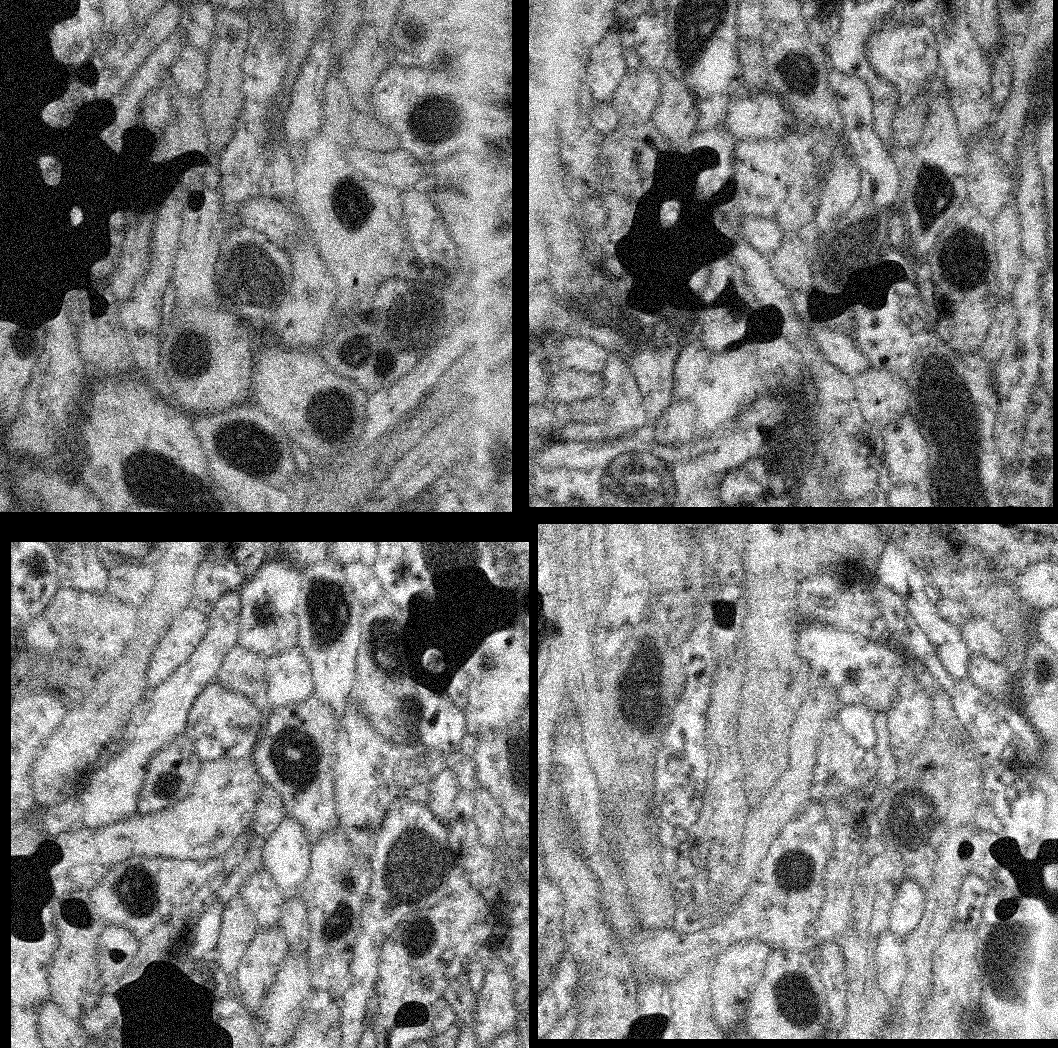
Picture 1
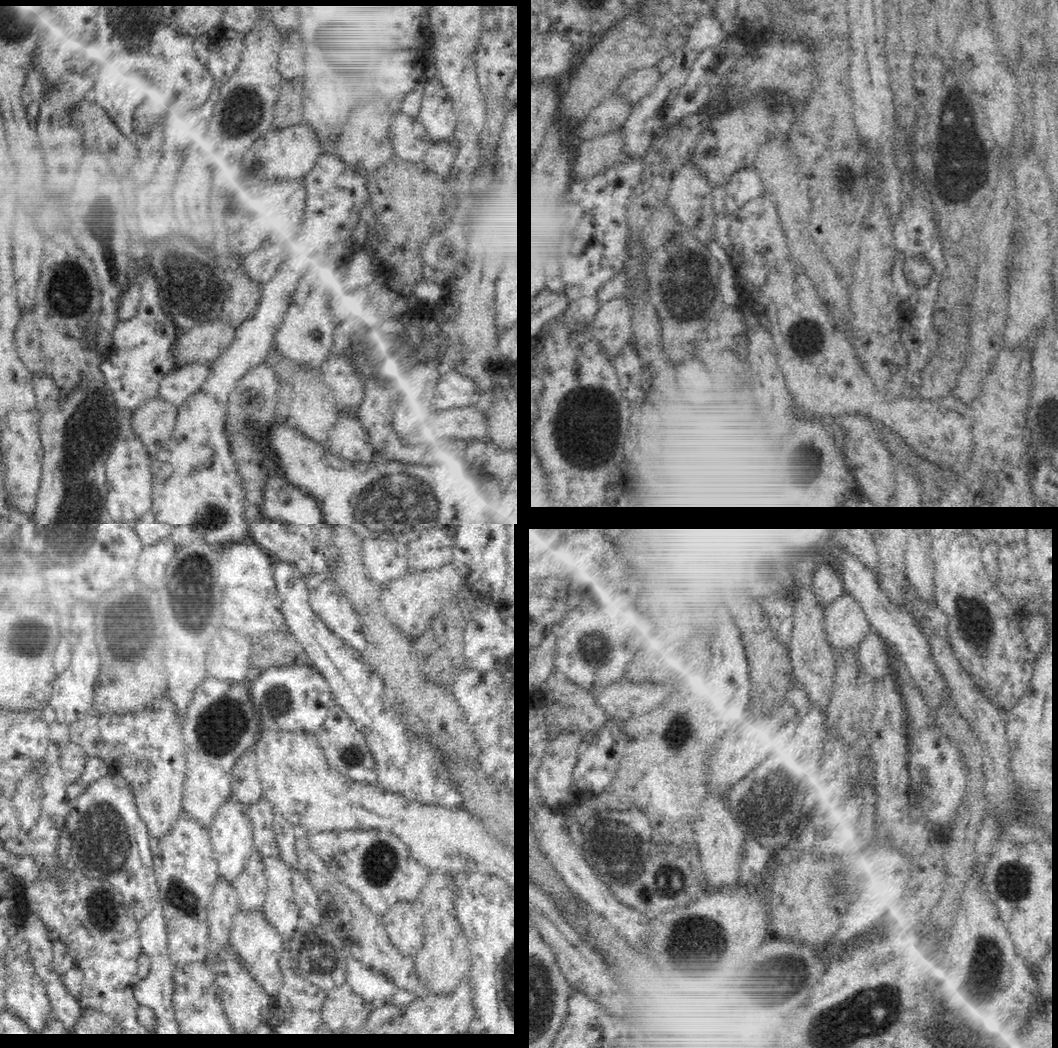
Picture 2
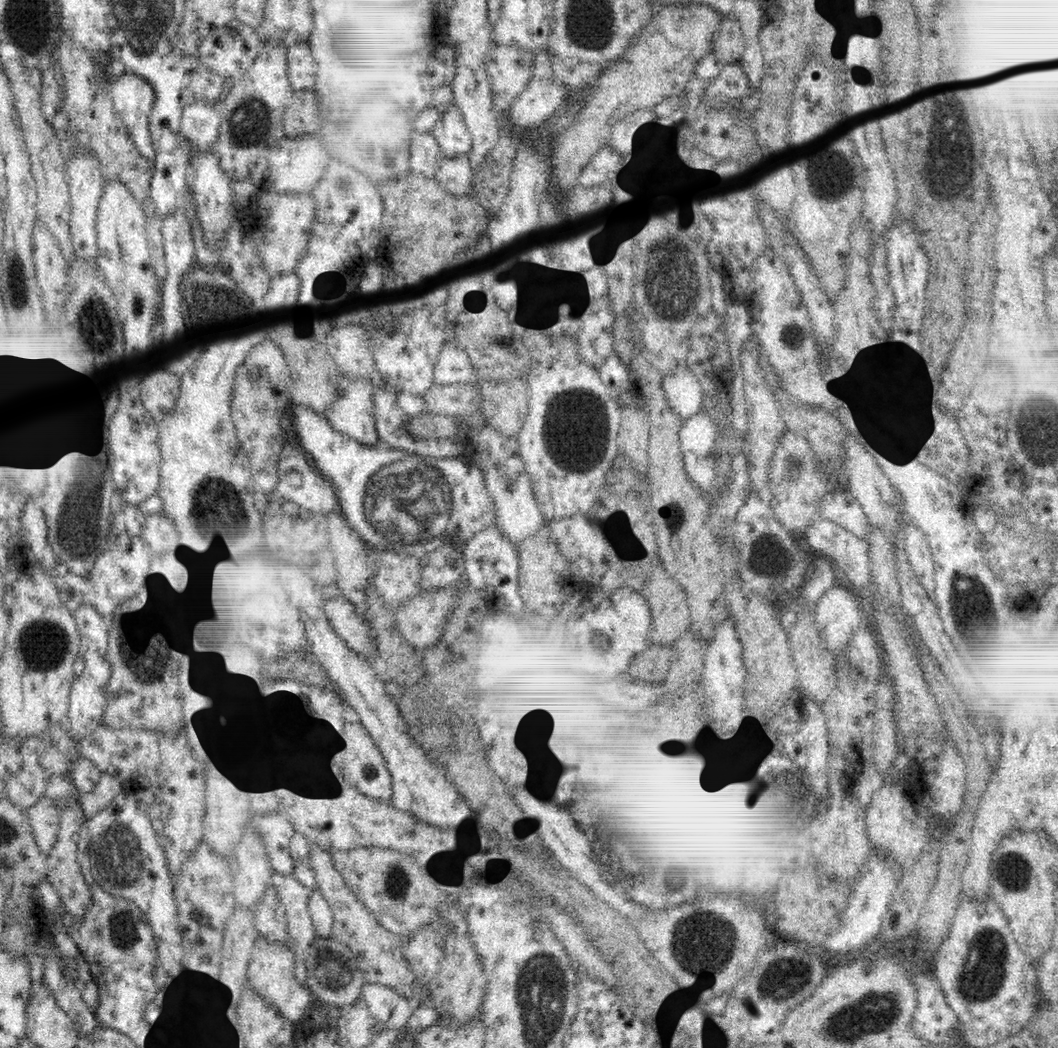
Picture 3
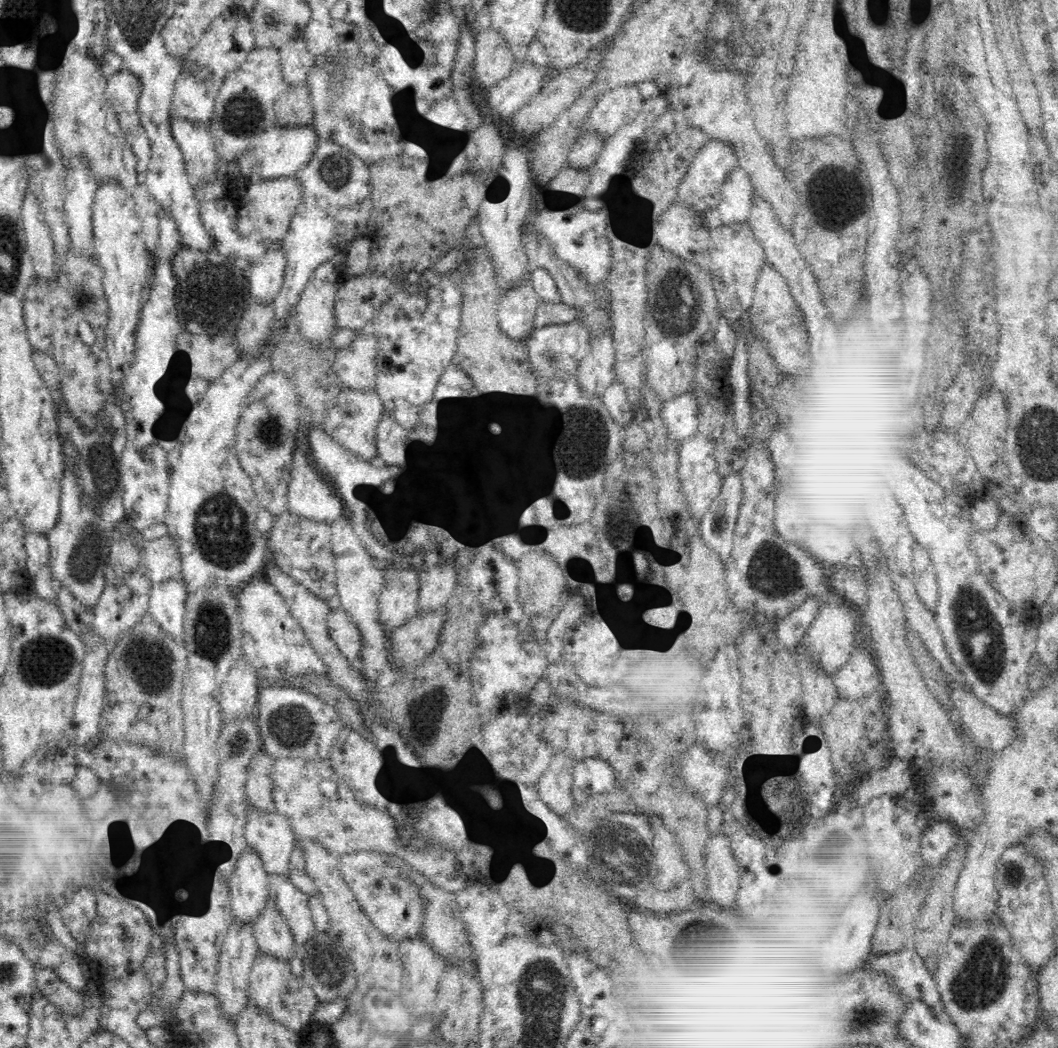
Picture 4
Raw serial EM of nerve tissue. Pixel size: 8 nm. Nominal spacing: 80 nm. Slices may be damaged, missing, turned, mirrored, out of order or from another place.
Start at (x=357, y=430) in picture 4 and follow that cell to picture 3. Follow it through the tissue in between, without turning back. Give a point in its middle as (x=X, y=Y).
(x=351, y=414)

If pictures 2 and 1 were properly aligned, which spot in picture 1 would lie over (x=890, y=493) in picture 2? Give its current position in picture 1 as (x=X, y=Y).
(x=711, y=1028)

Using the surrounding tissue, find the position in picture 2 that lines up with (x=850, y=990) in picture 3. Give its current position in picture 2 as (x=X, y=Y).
(x=840, y=992)

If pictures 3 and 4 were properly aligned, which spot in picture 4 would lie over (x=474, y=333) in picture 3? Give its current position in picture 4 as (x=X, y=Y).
(x=480, y=351)

